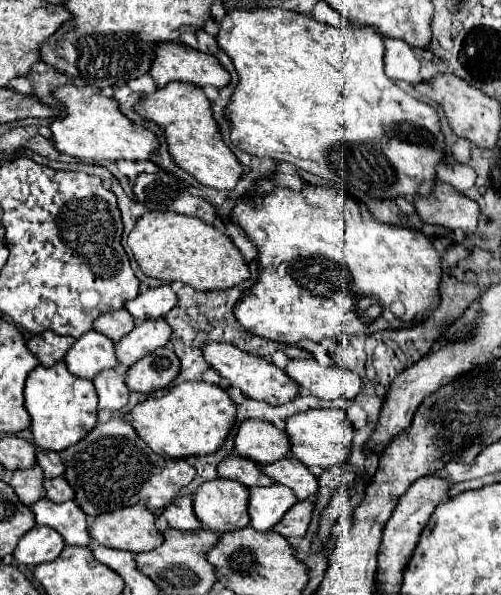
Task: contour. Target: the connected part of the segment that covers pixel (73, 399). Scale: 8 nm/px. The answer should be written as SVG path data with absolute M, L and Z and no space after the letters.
M63 360L49 368L39 364L29 372L25 384L25 408L31 416L33 438L43 450L61 452L85 438L97 424L97 392L93 382L73 376Z

